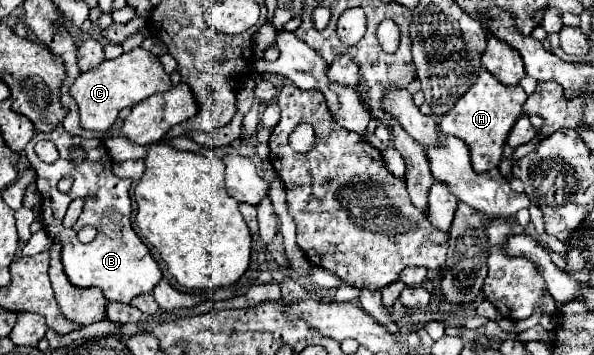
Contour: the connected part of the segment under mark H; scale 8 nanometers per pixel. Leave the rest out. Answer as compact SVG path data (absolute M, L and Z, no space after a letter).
M481 71L475 85L465 93L455 107L441 119L439 129L447 135L459 137L471 153L471 165L477 173L491 171L499 167L503 159L503 147L507 143L509 131L513 129L515 121L523 115L523 103L527 101L525 91L517 87L505 87L501 85L489 71Z

